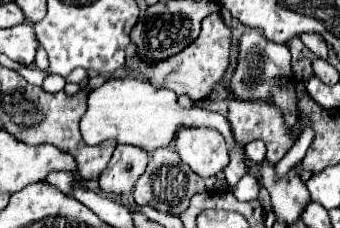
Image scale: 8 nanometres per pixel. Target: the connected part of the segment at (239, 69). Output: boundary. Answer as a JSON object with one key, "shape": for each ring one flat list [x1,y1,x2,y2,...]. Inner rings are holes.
{"shape":[[249,30,239,38,237,66,235,72,225,86,229,94,237,100,269,100,283,112,285,126,291,130,299,122,297,108,297,92,295,92,295,76,291,70,291,52,285,44,275,44,267,40,259,30]]}

